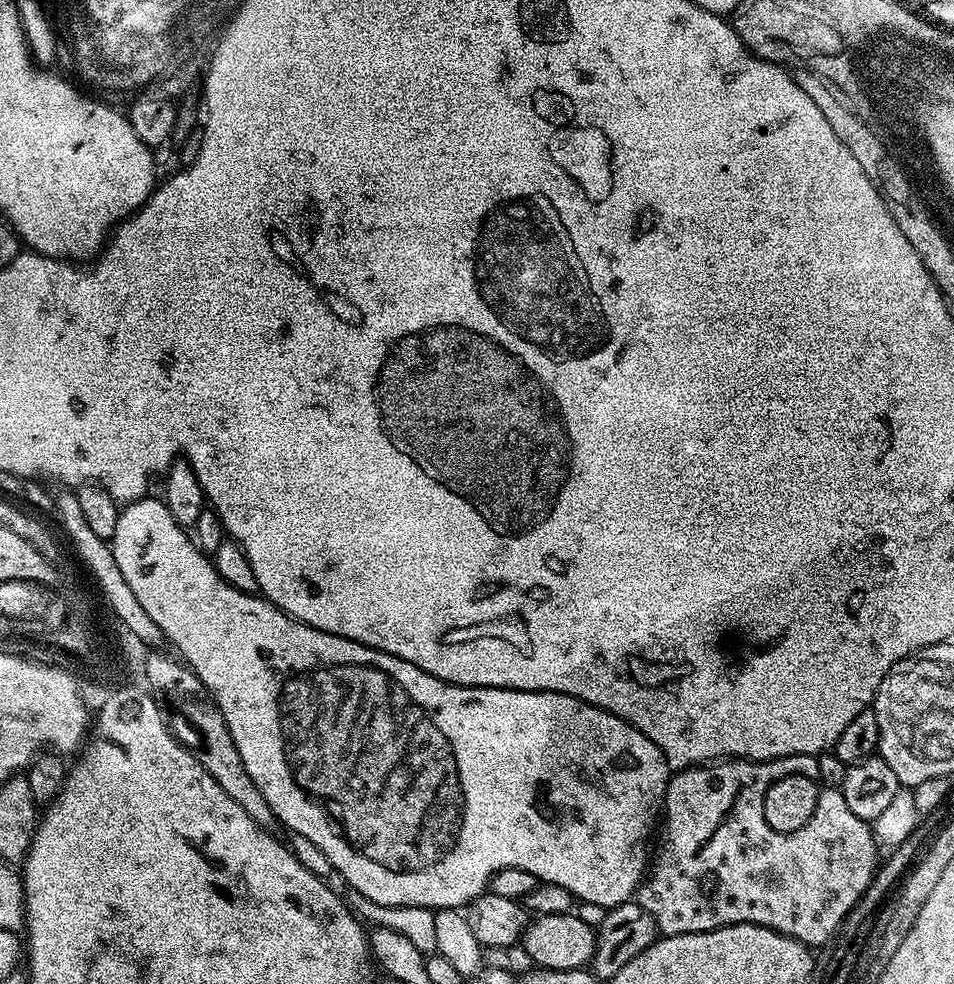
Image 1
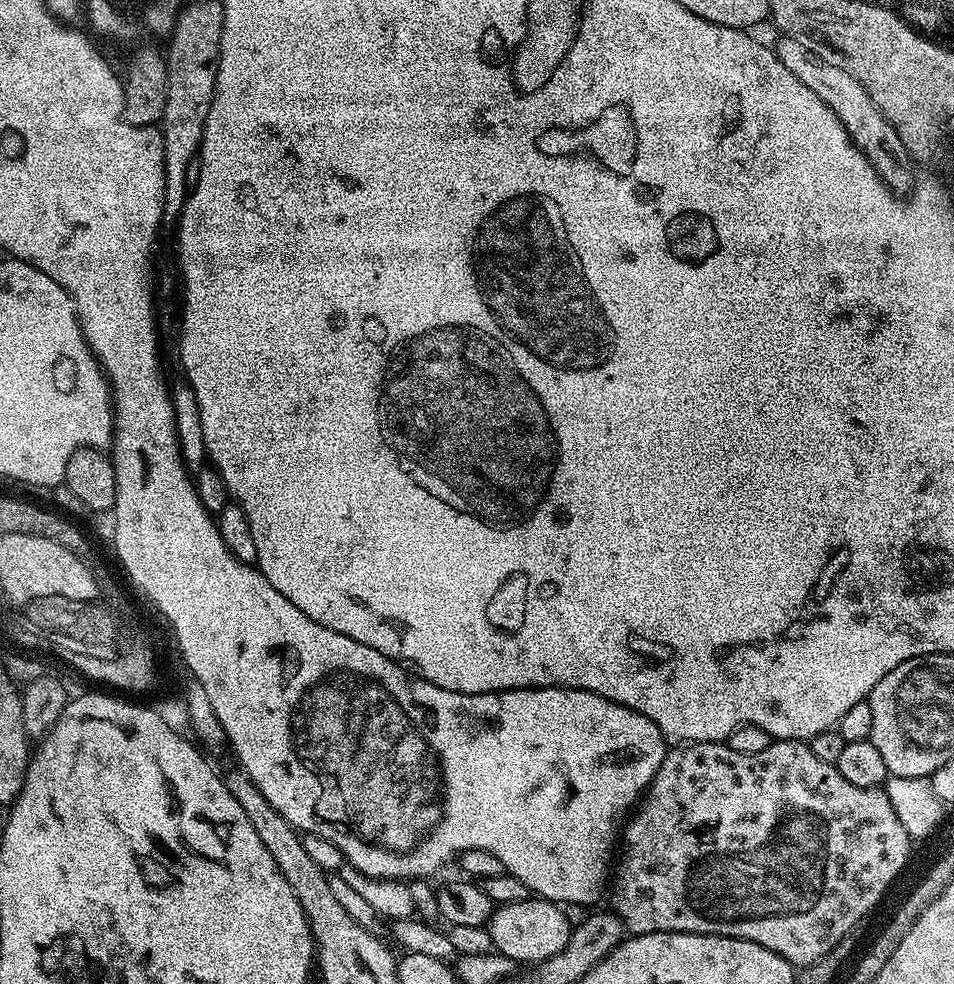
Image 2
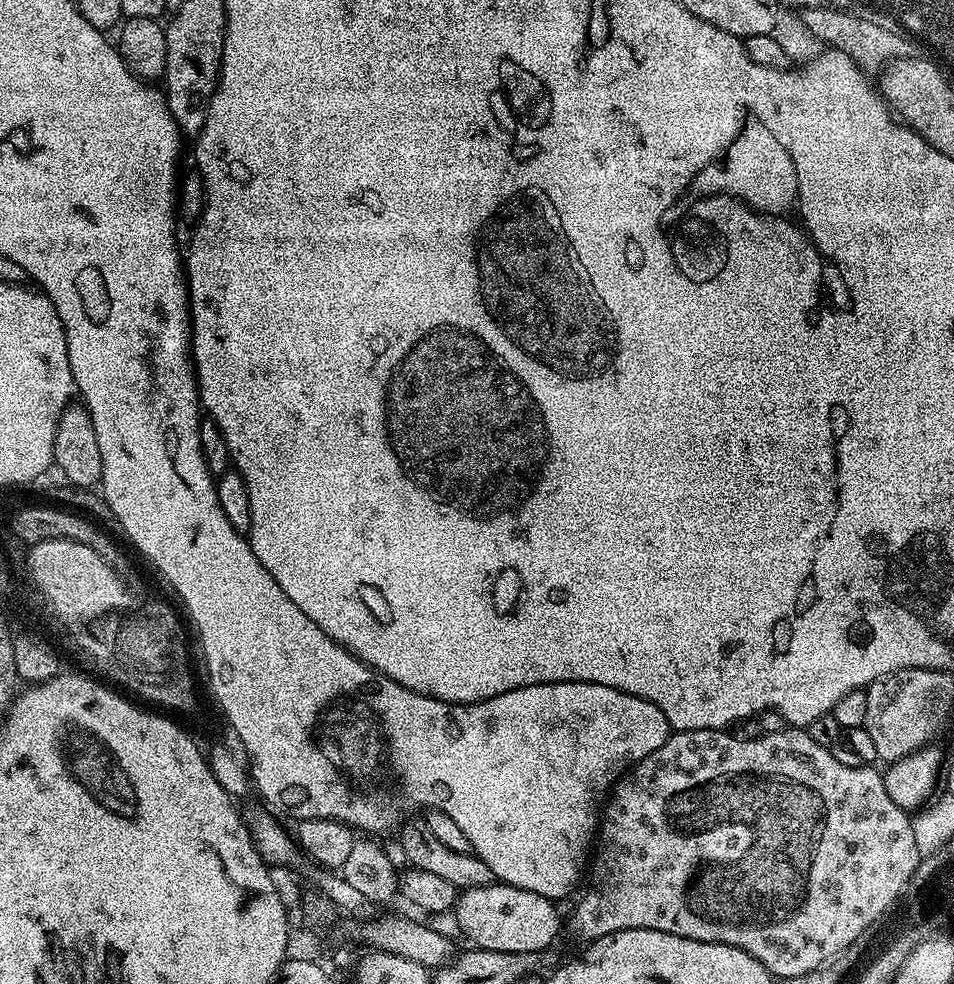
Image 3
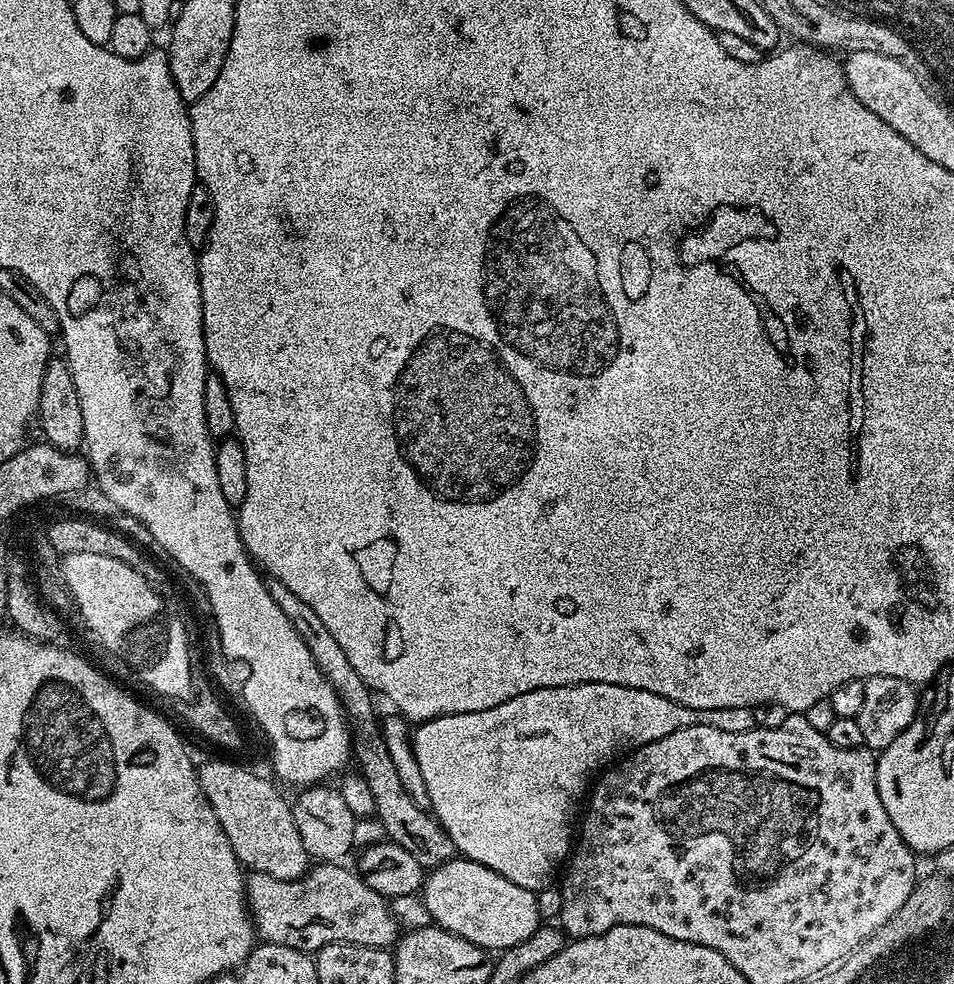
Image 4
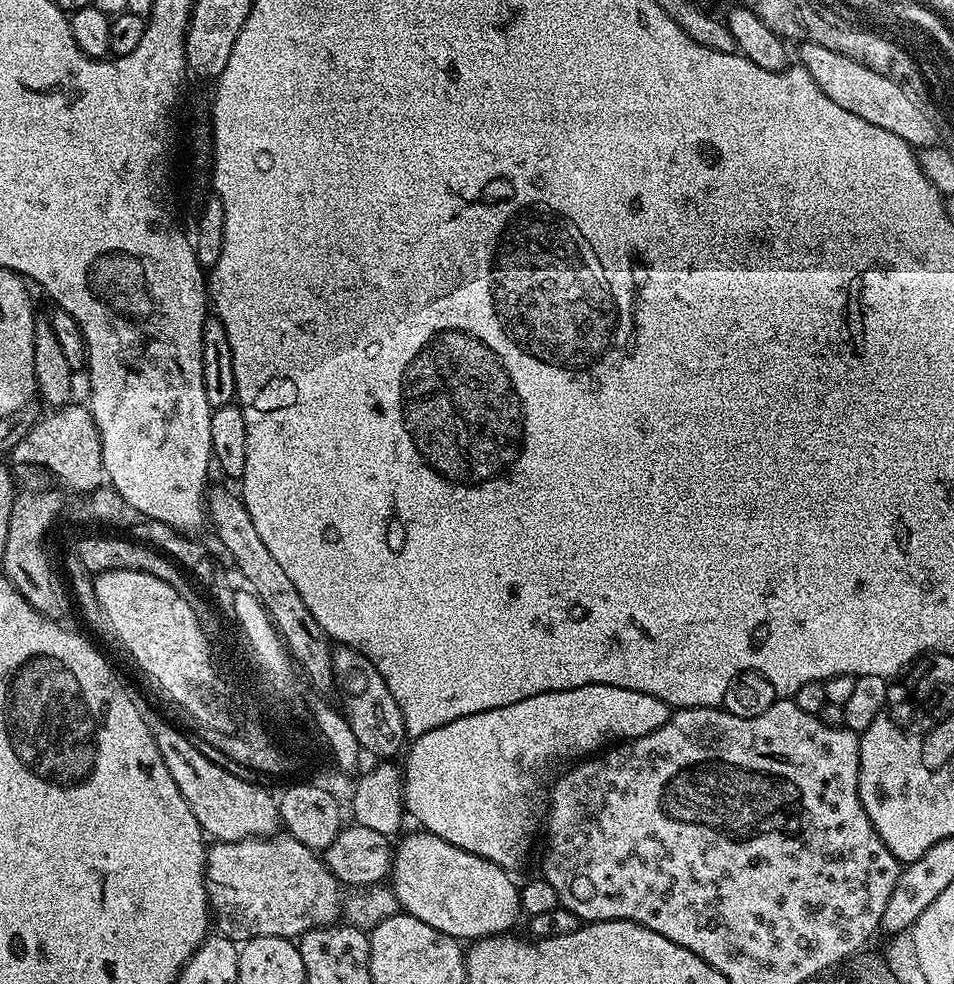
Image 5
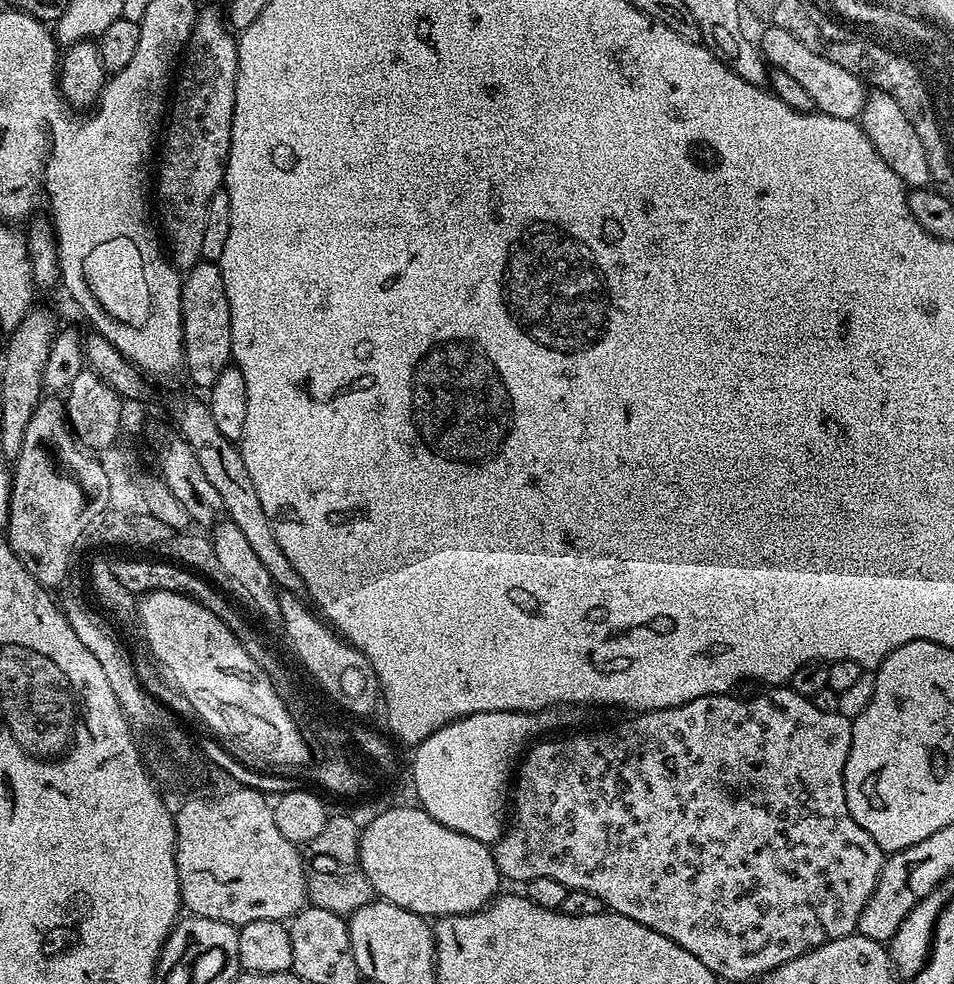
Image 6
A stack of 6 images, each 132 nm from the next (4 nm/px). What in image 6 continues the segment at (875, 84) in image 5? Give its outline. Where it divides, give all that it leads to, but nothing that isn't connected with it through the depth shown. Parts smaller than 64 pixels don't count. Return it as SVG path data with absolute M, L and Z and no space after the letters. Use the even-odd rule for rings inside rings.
M771 26L763 30L765 32L758 39L760 55L772 68L786 70L790 78L795 78L805 88L806 94L810 94L815 111L843 120L856 120L859 117L866 99L866 84L861 77L850 74L850 70L842 70L842 66L834 66L830 58L822 58L822 54L810 50L810 46L802 46L802 42L798 42L798 38L794 38L794 34L787 30L778 30Z

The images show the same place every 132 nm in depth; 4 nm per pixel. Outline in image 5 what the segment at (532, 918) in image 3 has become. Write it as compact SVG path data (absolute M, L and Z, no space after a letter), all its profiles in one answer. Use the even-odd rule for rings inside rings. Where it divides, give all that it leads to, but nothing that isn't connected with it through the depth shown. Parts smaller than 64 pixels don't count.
M415 831L401 844L395 845L392 857L390 887L398 898L401 909L407 915L418 918L418 922L426 922L426 926L434 926L434 930L461 942L475 942L483 940L485 936L503 936L511 933L515 929L512 927L515 926L516 919L521 919L522 916L517 881L512 881L508 877L511 875L494 862L470 854L438 838L433 832Z

